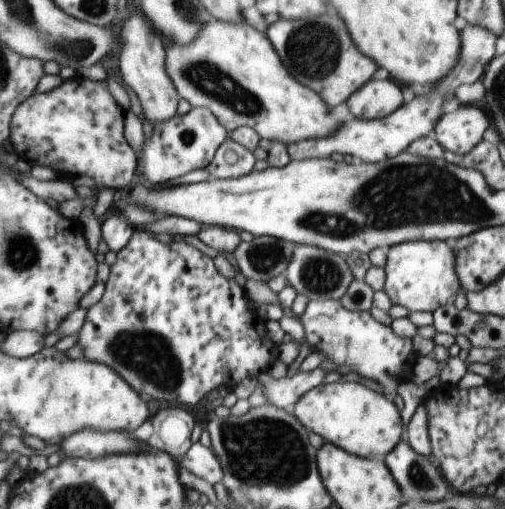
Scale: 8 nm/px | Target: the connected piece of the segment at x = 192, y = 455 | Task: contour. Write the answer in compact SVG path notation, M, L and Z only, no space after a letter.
M198 442L191 443L179 462L181 468L211 485L222 479L222 470L215 453Z

